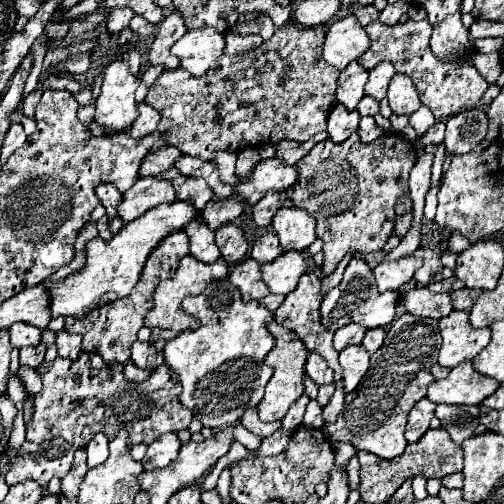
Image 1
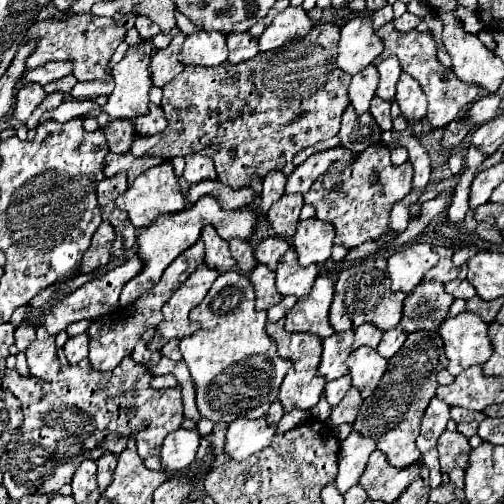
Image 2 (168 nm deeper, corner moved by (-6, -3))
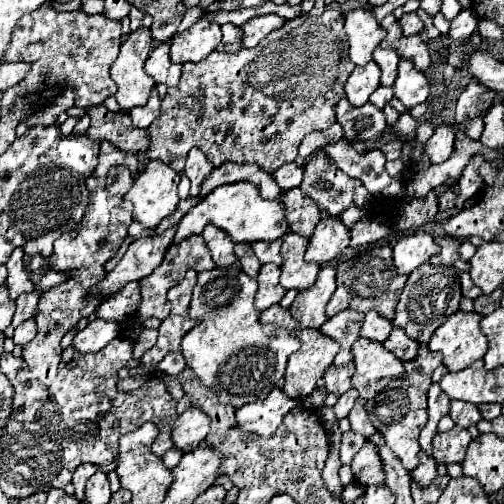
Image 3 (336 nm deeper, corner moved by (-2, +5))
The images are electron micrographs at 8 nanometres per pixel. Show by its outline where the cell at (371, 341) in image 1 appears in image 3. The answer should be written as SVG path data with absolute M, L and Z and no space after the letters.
M392 328L390 336L382 342L386 350L396 354L400 360L412 360L418 354L418 342L410 340L402 328Z

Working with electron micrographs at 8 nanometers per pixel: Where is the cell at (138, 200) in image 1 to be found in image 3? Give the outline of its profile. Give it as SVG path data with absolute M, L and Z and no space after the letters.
M150 160L144 170L136 176L132 188L126 192L124 200L130 200L134 204L132 210L132 218L140 224L144 224L146 228L156 228L160 224L162 218L170 216L176 210L178 204L178 182L180 182L180 174L176 170L172 170L168 164L162 164L160 160Z

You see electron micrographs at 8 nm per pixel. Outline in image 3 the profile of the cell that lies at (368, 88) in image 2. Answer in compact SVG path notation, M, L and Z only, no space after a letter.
M368 62L366 66L356 66L344 86L348 102L352 106L364 106L370 94L380 86L380 68L376 62Z

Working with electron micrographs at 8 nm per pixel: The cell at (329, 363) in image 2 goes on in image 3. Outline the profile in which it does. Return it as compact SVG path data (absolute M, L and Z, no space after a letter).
M344 310L320 326L322 334L330 336L332 340L336 340L340 344L340 352L334 358L334 366L338 366L338 368L346 366L352 360L350 346L358 338L360 326L362 326L362 314L358 314L354 310Z

